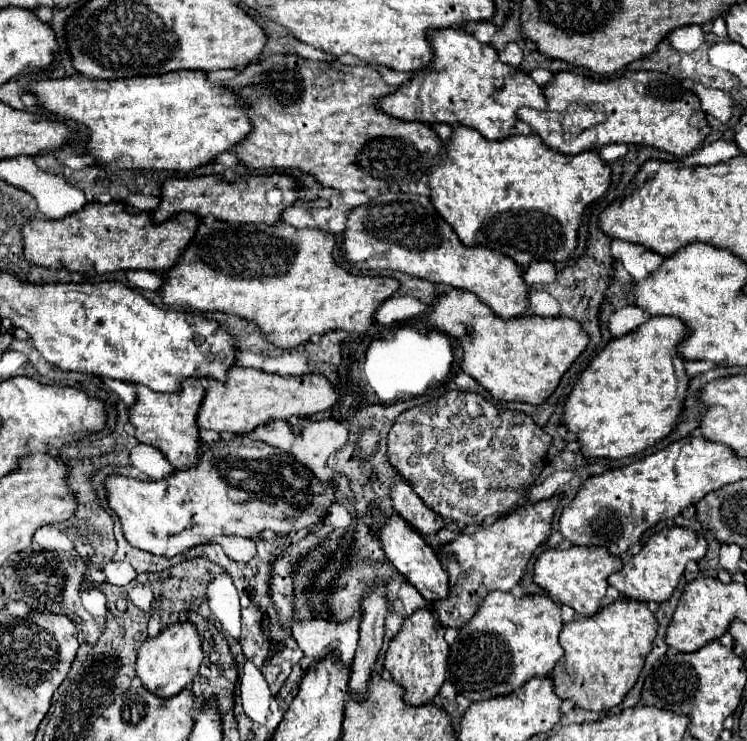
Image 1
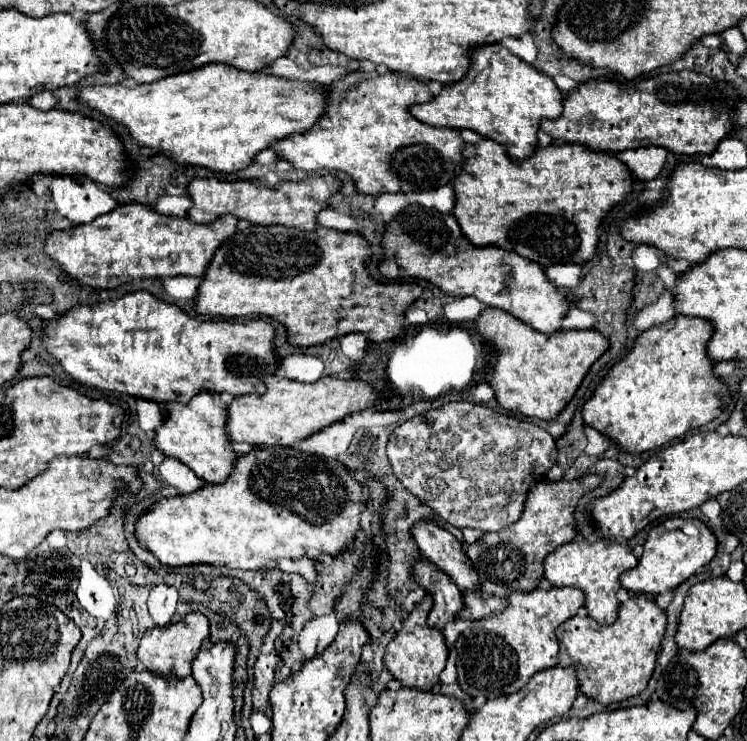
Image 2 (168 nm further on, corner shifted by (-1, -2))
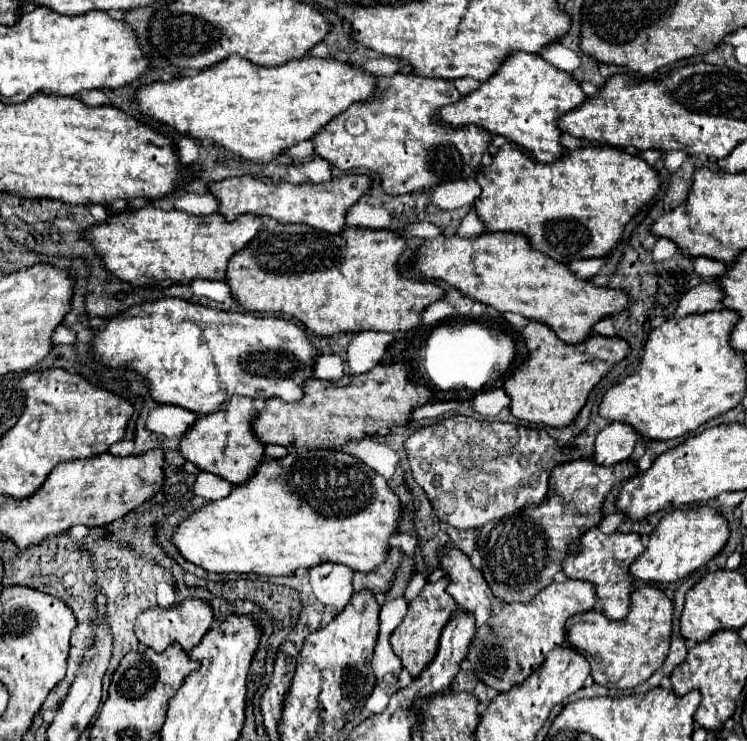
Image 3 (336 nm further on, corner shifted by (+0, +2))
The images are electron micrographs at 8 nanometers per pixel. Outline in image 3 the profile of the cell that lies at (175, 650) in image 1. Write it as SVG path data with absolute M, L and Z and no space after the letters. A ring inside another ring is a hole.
M186 598L186 600L182 600L170 608L160 608L160 606L146 608L144 612L138 614L134 632L142 644L146 644L158 652L166 650L174 642L178 642L186 652L190 652L202 640L202 636L210 628L210 624L212 624L210 602L200 600L200 598Z

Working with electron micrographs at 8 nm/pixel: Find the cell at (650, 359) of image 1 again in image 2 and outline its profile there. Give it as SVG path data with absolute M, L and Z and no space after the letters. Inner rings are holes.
M675 316L659 326L653 326L637 336L631 350L615 362L607 376L599 382L593 396L583 404L581 416L587 426L601 432L621 452L641 454L661 448L675 438L681 438L693 428L699 428L721 414L721 398L727 390L723 382L713 374L711 360L705 352L705 344L711 338L711 324L703 318Z

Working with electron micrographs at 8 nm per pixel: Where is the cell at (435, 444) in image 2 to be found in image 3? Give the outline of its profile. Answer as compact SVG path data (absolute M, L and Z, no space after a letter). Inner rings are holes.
M462 414L416 430L408 436L404 446L408 452L414 480L426 490L438 518L460 530L480 528L490 520L504 518L524 506L542 502L548 494L548 480L552 468L560 464L562 456L560 446L554 438L548 436L544 428L508 422L478 422Z

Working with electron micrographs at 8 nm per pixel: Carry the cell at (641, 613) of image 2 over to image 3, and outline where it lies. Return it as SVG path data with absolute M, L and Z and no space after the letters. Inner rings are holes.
M642 586L632 592L630 614L624 620L610 620L600 610L576 614L566 622L568 642L586 656L592 666L592 678L606 688L634 688L646 682L666 660L672 634L672 600L664 590Z

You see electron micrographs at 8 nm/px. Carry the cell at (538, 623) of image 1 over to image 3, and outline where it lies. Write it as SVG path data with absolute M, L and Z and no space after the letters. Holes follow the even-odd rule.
M566 580L564 584L552 582L526 604L510 602L476 630L468 650L468 662L486 686L506 692L512 686L522 684L534 670L538 670L550 650L564 644L566 620L574 614L590 612L596 606L596 600L598 596L592 582Z

